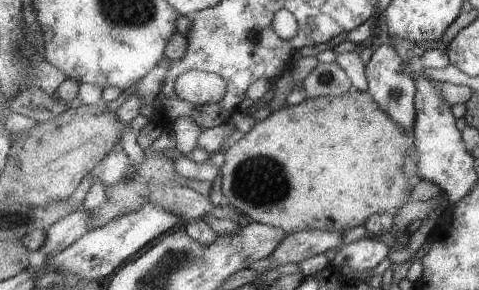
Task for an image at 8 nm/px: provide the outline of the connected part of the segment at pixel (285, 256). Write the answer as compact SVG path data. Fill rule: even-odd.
M301 230L288 234L285 241L270 255L272 267L317 259L329 249L339 249L343 244L342 232Z

